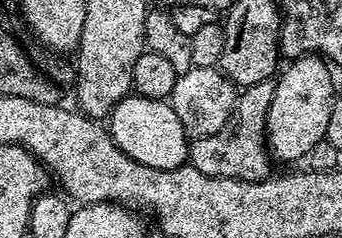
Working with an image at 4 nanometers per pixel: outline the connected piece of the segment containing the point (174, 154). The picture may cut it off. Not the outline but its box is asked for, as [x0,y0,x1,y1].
[109,95,189,169]

